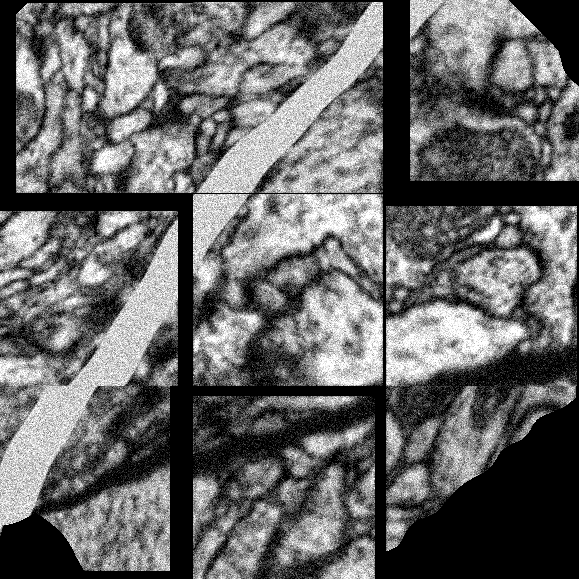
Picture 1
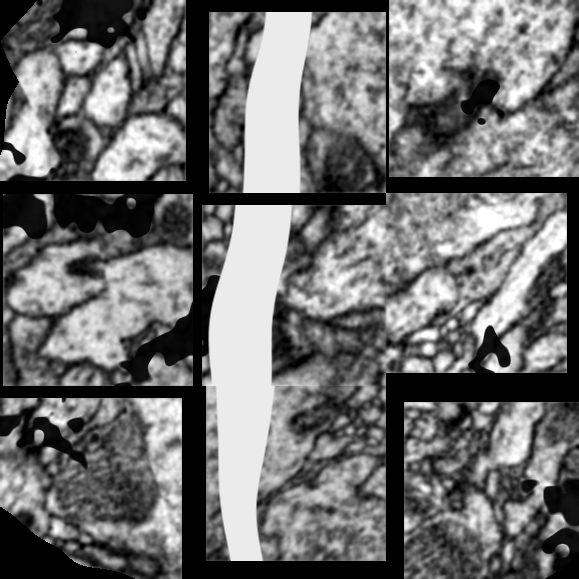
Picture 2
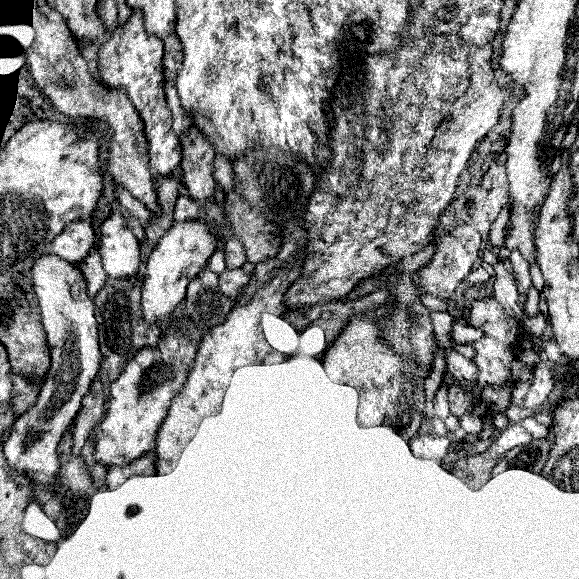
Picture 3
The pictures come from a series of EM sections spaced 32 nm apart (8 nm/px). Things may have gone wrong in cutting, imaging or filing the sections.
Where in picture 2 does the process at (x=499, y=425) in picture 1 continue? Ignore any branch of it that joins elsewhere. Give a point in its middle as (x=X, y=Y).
(x=30, y=155)

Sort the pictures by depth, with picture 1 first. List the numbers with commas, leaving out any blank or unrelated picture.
1, 3, 2

